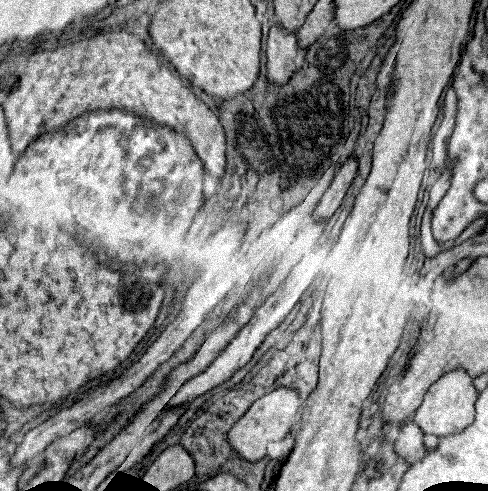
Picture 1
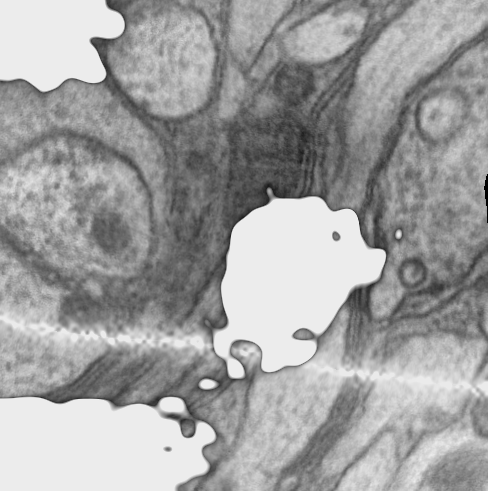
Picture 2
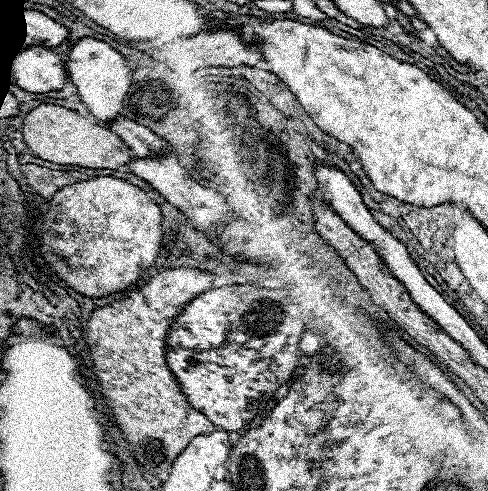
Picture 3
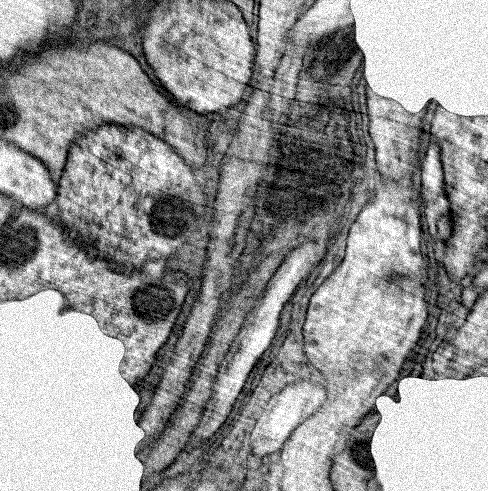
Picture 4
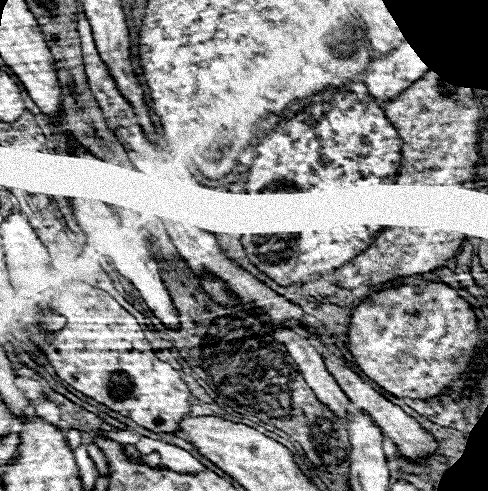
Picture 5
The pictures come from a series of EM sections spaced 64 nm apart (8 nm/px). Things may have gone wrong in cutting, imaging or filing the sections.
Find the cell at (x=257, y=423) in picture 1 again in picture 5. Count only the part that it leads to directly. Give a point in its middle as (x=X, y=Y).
(x=28, y=265)

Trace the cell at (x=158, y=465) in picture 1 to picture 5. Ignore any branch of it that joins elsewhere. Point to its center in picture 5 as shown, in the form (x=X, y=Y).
(x=1, y=101)

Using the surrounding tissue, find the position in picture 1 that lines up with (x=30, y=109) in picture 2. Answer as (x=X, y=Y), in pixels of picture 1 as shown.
(x=66, y=83)

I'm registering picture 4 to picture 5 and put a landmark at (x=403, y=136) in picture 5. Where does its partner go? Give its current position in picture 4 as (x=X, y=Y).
(x=70, y=133)

